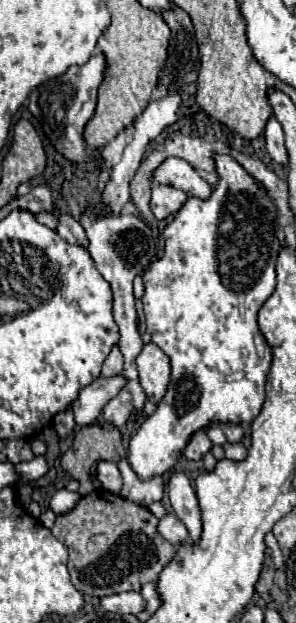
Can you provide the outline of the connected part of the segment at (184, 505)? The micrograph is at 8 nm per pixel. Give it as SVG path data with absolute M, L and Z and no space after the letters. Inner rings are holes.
M178 472L170 478L168 496L170 496L170 504L176 516L186 524L190 532L190 540L196 544L202 536L202 518L200 518L200 506L196 502L196 494L186 474Z

